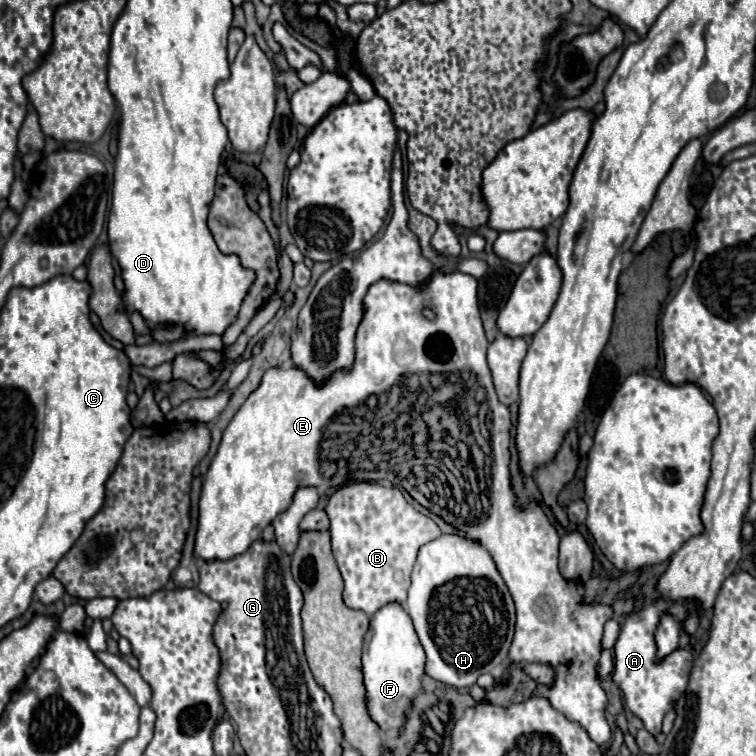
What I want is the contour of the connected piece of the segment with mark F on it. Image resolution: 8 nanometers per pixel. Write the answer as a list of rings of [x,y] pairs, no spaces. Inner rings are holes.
[[[398,601],[380,607],[372,615],[366,637],[368,641],[364,641],[362,669],[368,695],[368,713],[372,719],[376,719],[376,723],[380,723],[382,731],[392,727],[400,729],[406,719],[404,713],[408,711],[416,693],[422,689],[420,679],[424,675],[424,649],[420,647],[410,615]]]

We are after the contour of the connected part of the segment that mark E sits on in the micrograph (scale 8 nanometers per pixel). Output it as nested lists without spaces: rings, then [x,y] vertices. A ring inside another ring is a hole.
[[[434,271],[416,287],[380,279],[372,283],[364,295],[364,315],[356,329],[356,357],[352,369],[334,371],[322,385],[316,385],[300,367],[268,369],[260,385],[232,417],[222,435],[218,453],[204,475],[194,553],[202,559],[230,559],[246,551],[260,537],[262,529],[290,507],[296,489],[322,485],[340,487],[348,481],[378,481],[386,477],[394,485],[402,485],[422,507],[464,533],[466,539],[488,549],[516,605],[516,633],[508,663],[524,661],[548,665],[554,671],[554,685],[538,685],[536,695],[546,697],[556,711],[568,721],[576,721],[586,729],[588,737],[602,747],[610,741],[612,731],[604,715],[608,699],[600,687],[598,659],[602,651],[602,627],[614,617],[614,611],[604,603],[584,603],[578,583],[560,575],[560,537],[540,503],[530,501],[526,507],[516,505],[510,475],[510,409],[502,405],[494,393],[487,362],[489,341],[480,321],[476,287],[476,279],[460,271]],[[422,309],[432,309],[434,319],[426,319]],[[442,375],[456,375],[460,379],[452,377],[442,383]]]

